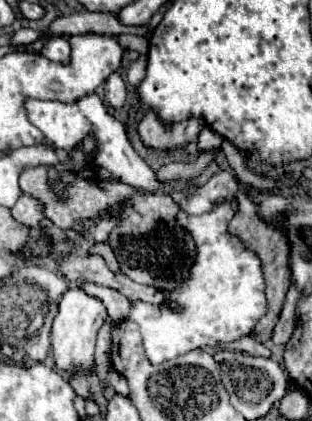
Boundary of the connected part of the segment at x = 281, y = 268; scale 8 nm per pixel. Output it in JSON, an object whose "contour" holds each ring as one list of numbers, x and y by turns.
{"contour":[[241,191,239,193,239,199,237,199,237,213,235,217,229,221,227,225,227,231,229,235,237,235,237,239,241,239,243,247,253,251,259,259,261,259,261,271,265,275,265,295,267,295,267,313,257,321,257,327,253,329,255,333,255,341,259,343,265,343,271,339,271,333,273,333,273,327,279,319,279,313,281,313,281,305,283,305,283,299,285,299,285,293,291,285,289,281,289,267,287,267,287,259,289,259,289,243,283,235,281,229,275,229,267,223,263,223,259,217,257,217,257,205,253,201,249,201,249,197]]}

